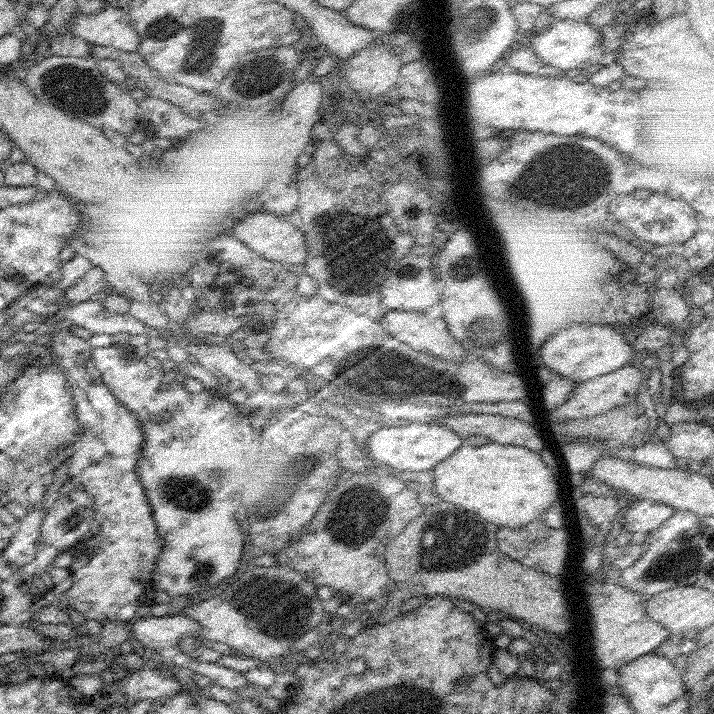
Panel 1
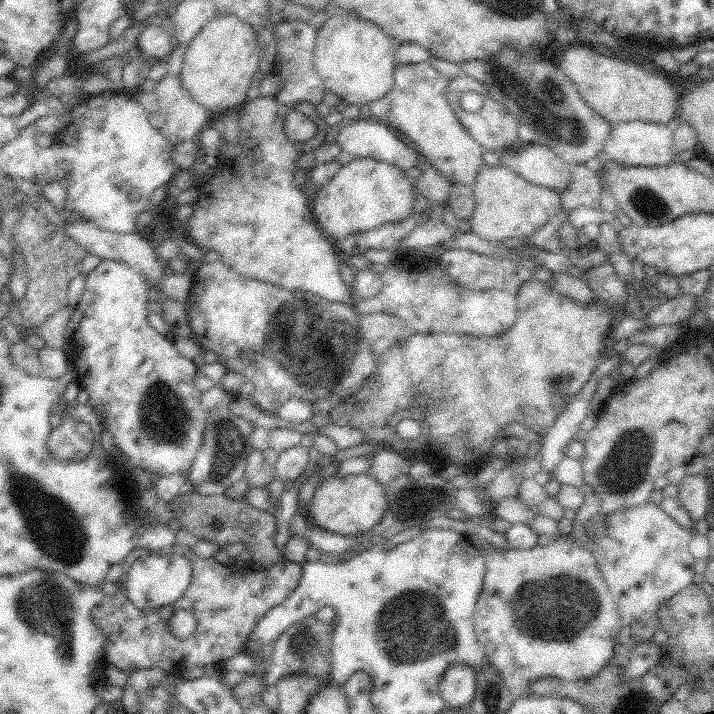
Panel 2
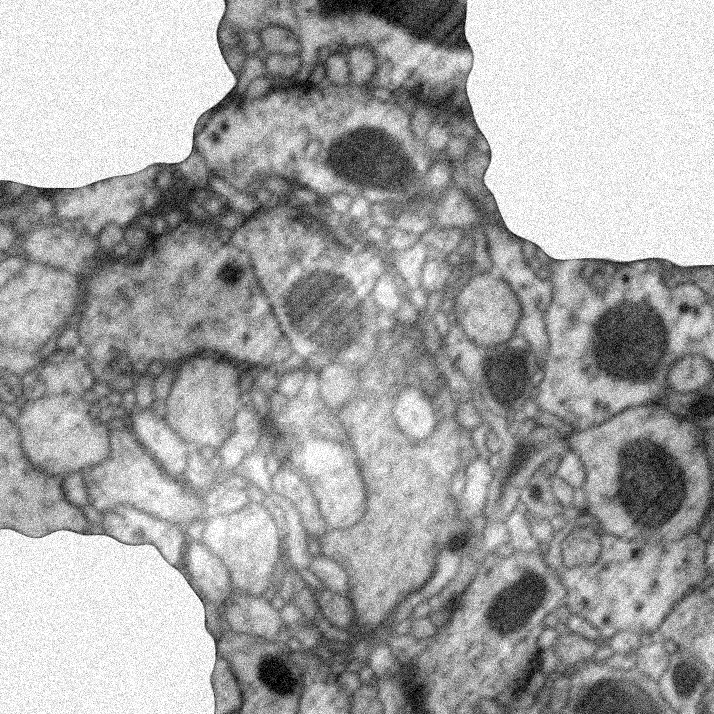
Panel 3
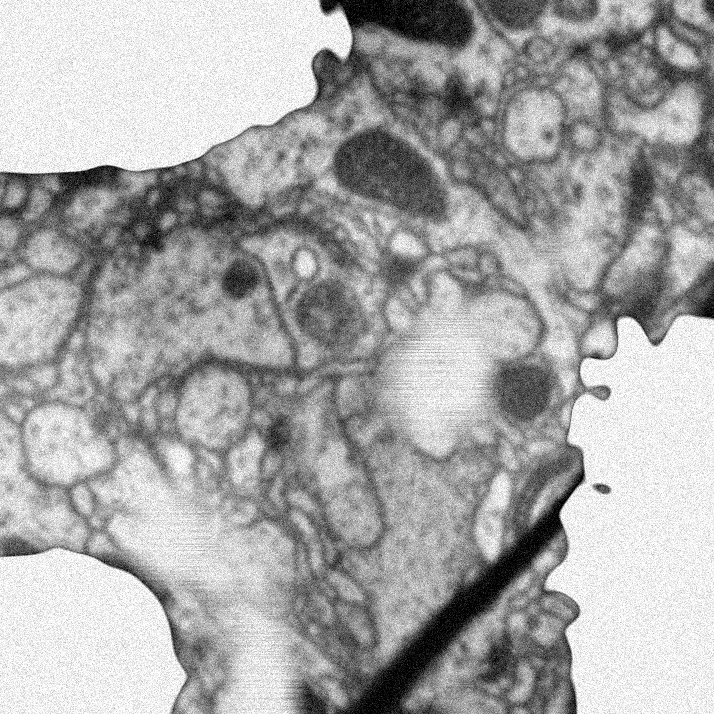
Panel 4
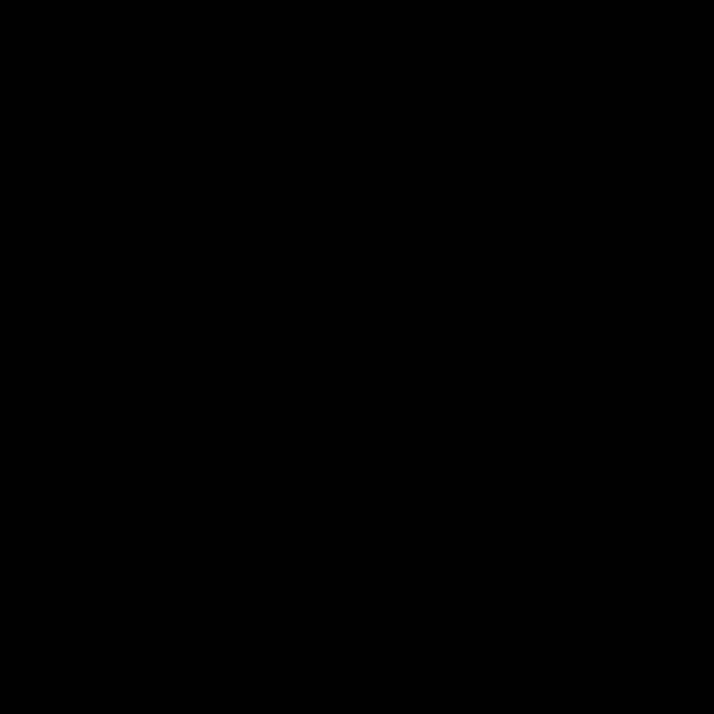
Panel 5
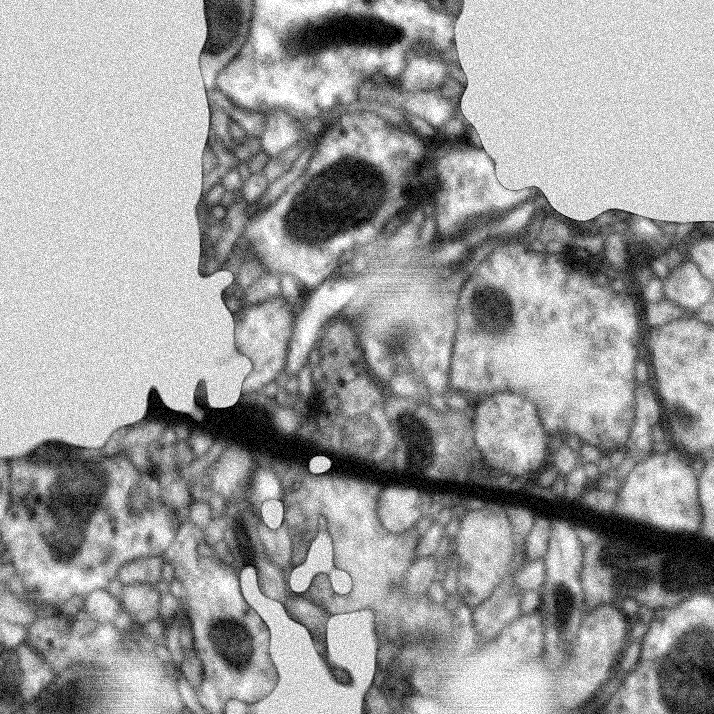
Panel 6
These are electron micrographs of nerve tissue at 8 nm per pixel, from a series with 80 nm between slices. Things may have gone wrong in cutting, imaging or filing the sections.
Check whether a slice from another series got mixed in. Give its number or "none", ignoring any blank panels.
1

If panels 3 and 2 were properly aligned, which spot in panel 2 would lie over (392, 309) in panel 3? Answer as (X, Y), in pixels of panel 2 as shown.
(318, 403)

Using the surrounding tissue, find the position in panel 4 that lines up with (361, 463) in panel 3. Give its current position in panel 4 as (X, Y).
(378, 476)

